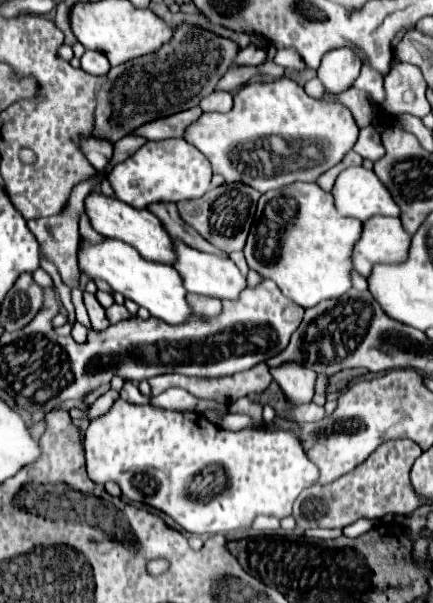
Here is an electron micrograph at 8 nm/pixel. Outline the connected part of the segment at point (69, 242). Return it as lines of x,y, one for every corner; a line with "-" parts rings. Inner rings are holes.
80,182
74,190
72,196
68,200
68,208
58,214
58,216
50,216
50,218
38,218
38,220
28,220
28,228
30,232
36,236
40,250
58,266
58,272
64,280
66,286
76,288
78,286
78,264
76,264
76,254
78,254
78,244
80,244
80,234
78,234
78,214
84,210
84,200
86,196
92,192
94,182

